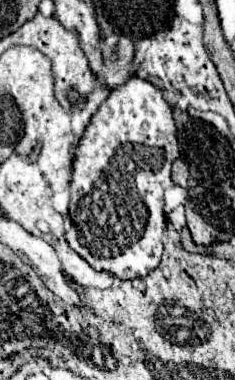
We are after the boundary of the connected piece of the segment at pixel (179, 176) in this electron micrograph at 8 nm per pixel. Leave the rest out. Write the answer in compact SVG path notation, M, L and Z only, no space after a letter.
M175 160L175 162L173 162L171 178L173 178L175 184L179 184L179 186L183 186L183 188L189 186L189 170L187 170L187 166L185 166L183 160Z

